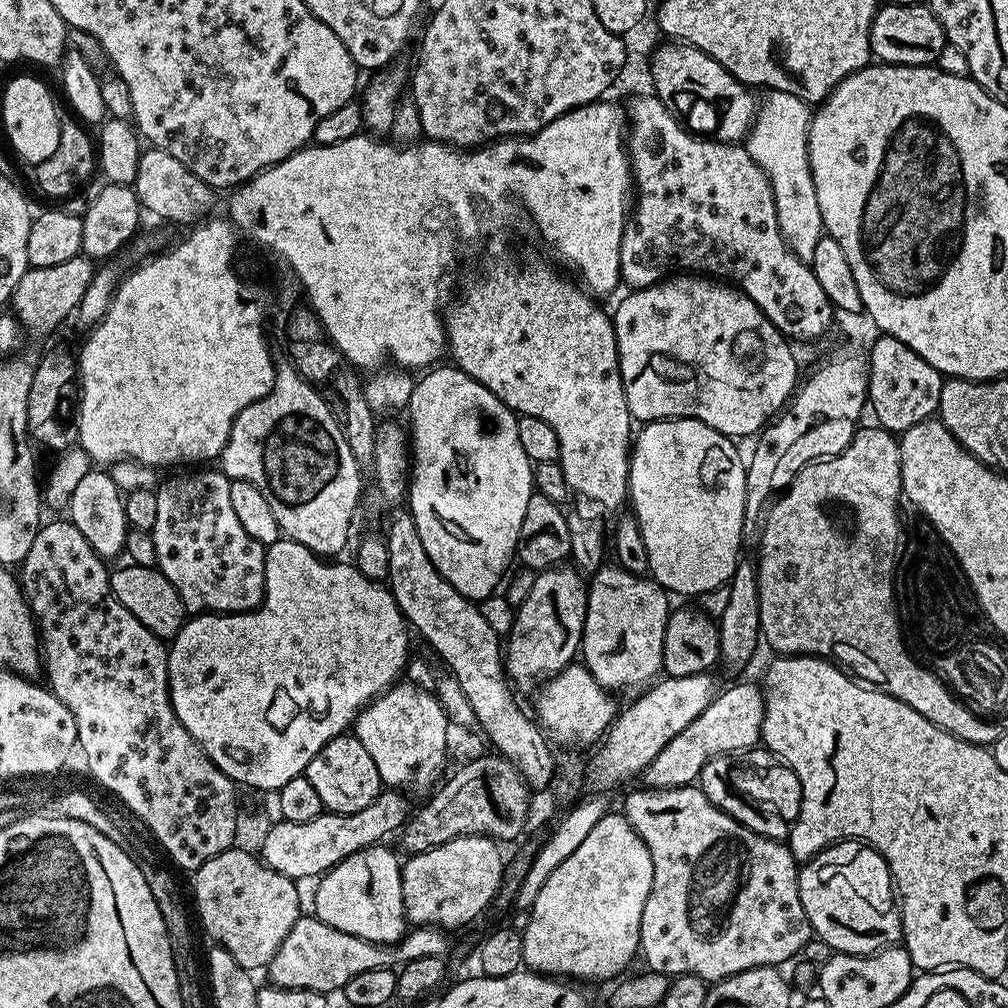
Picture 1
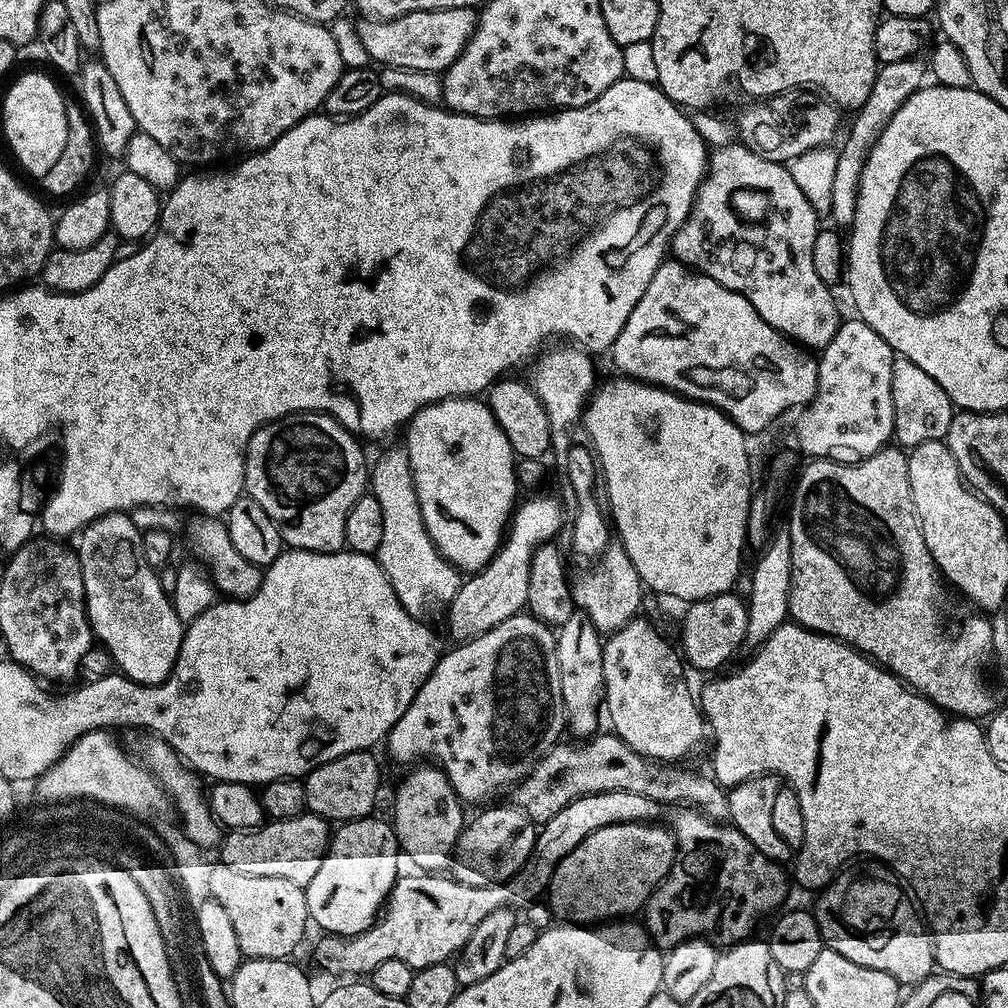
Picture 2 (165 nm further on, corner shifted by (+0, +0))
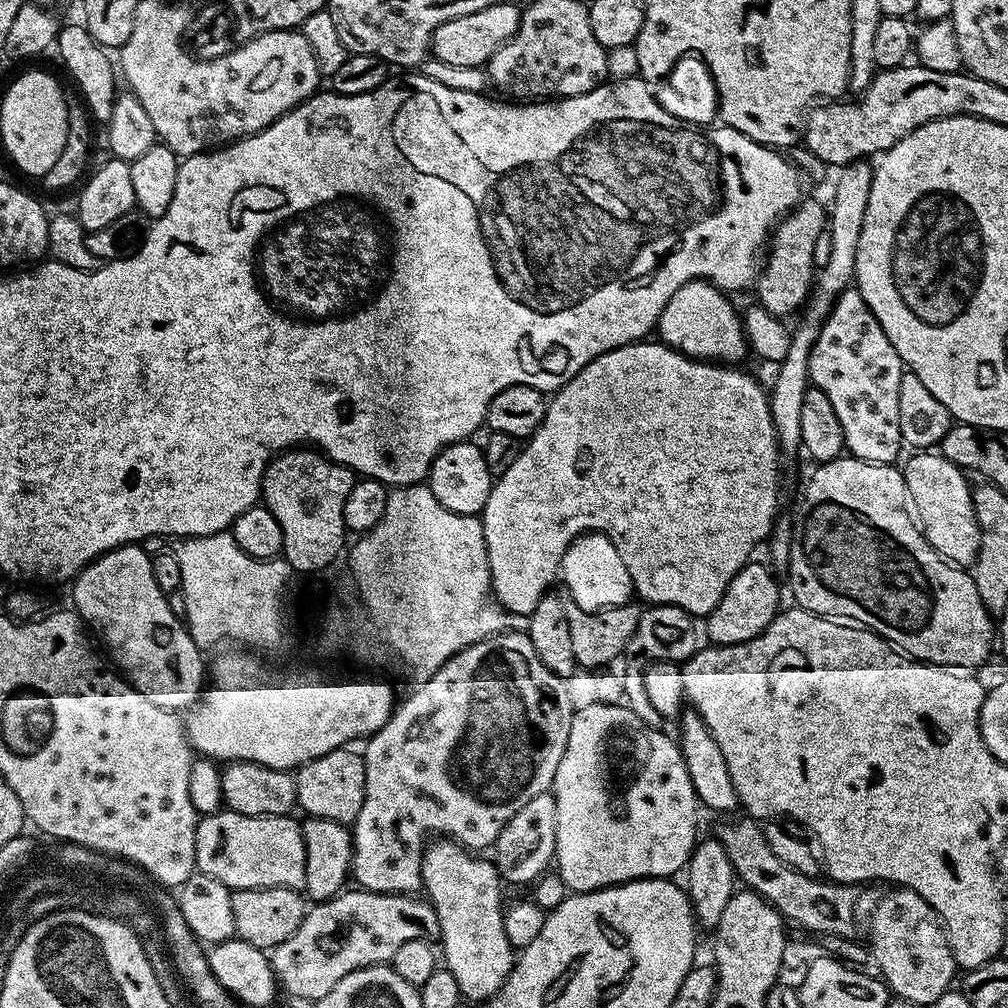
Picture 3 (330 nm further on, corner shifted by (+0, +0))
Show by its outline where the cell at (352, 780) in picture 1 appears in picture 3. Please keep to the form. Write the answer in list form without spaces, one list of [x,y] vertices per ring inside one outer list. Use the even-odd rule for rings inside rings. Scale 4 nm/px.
[[[345,746],[330,750],[330,754],[322,754],[322,758],[314,758],[295,769],[299,811],[308,812],[304,814],[318,820],[333,820],[345,826],[355,824],[358,810],[362,810],[362,802],[366,798],[366,766],[363,755],[354,749]]]

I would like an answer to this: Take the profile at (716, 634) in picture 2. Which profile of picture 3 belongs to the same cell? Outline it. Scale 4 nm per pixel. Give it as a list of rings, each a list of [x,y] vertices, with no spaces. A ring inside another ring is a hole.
[[[749,562],[742,570],[738,570],[736,577],[726,586],[718,606],[706,618],[708,624],[708,636],[713,645],[741,644],[766,630],[770,622],[781,611],[780,588],[776,585],[774,577],[768,573],[769,565]]]

